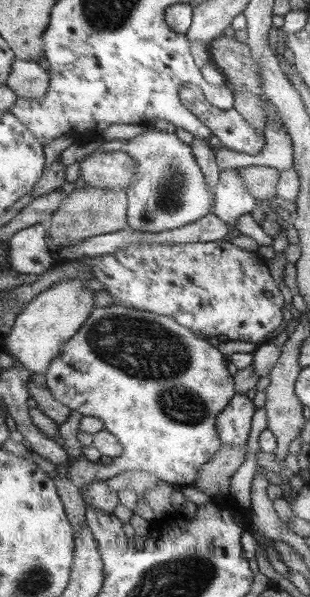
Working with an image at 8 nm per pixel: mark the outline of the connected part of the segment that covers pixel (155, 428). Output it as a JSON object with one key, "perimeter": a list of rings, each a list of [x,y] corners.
{"perimeter":[[[111,305],[107,307],[97,307],[85,323],[78,329],[78,333],[71,337],[61,349],[59,356],[52,360],[48,368],[45,379],[47,380],[47,388],[51,390],[54,399],[67,406],[69,409],[81,413],[81,416],[90,416],[99,419],[104,425],[105,430],[110,431],[117,436],[121,445],[123,445],[123,453],[119,457],[113,457],[111,464],[93,463],[87,461],[85,457],[79,457],[79,461],[71,461],[68,470],[68,479],[80,489],[85,485],[91,485],[98,482],[105,482],[125,471],[141,471],[162,480],[167,484],[171,484],[177,488],[183,486],[192,486],[197,471],[214,457],[215,452],[221,447],[221,439],[217,435],[217,427],[215,427],[215,415],[218,415],[230,403],[233,395],[236,393],[234,389],[234,377],[228,373],[227,357],[219,352],[217,347],[213,347],[207,340],[194,335],[187,327],[183,327],[177,323],[175,319],[167,317],[167,315],[159,315],[151,311],[141,311],[139,309],[127,309],[121,305]]]}

